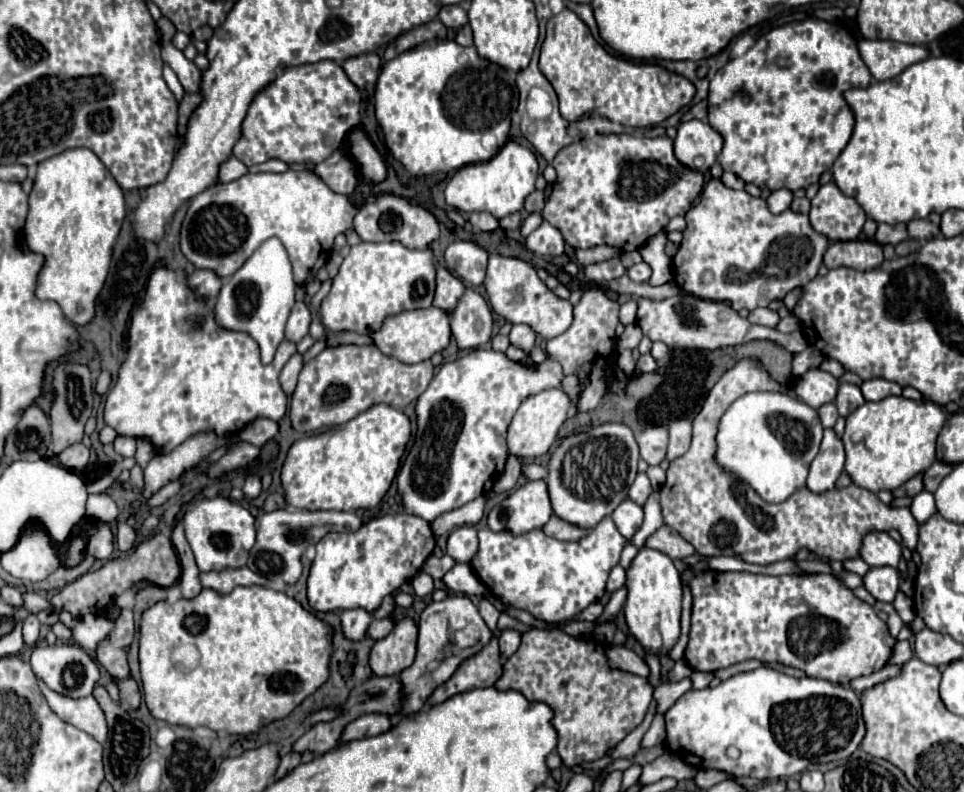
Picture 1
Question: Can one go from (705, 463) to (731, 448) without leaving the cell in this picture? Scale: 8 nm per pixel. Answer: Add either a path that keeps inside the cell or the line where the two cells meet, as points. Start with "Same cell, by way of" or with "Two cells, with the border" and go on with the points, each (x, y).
Two cells, with the border (744, 395), (736, 399), (719, 420), (715, 458), (719, 466), (737, 475), (737, 478), (743, 479), (743, 482), (749, 483), (749, 486), (760, 495)

